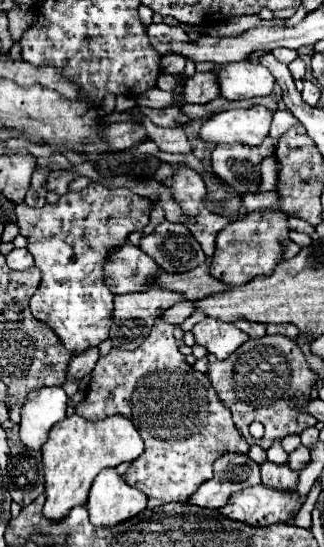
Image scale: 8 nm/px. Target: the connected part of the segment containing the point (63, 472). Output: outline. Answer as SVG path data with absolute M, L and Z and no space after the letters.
M79 415L65 417L49 431L49 439L41 447L45 475L45 507L43 515L49 521L61 521L67 513L87 503L93 479L107 467L117 467L125 461L135 461L143 453L143 439L135 425L125 417L107 417L105 421L85 421Z

